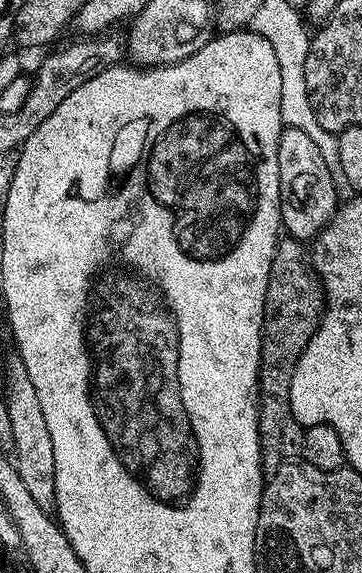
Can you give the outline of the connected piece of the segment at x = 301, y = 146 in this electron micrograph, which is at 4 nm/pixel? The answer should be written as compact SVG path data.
M283 126L278 146L280 165L280 217L289 238L299 241L313 240L330 223L340 206L336 185L332 185L330 166L324 161L320 149L304 129Z

